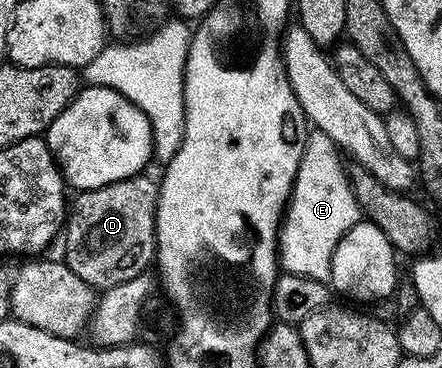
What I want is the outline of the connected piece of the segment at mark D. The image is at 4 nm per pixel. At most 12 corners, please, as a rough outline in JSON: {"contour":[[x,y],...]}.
{"contour":[[157,182],[77,192],[64,264],[96,291],[156,256]]}

